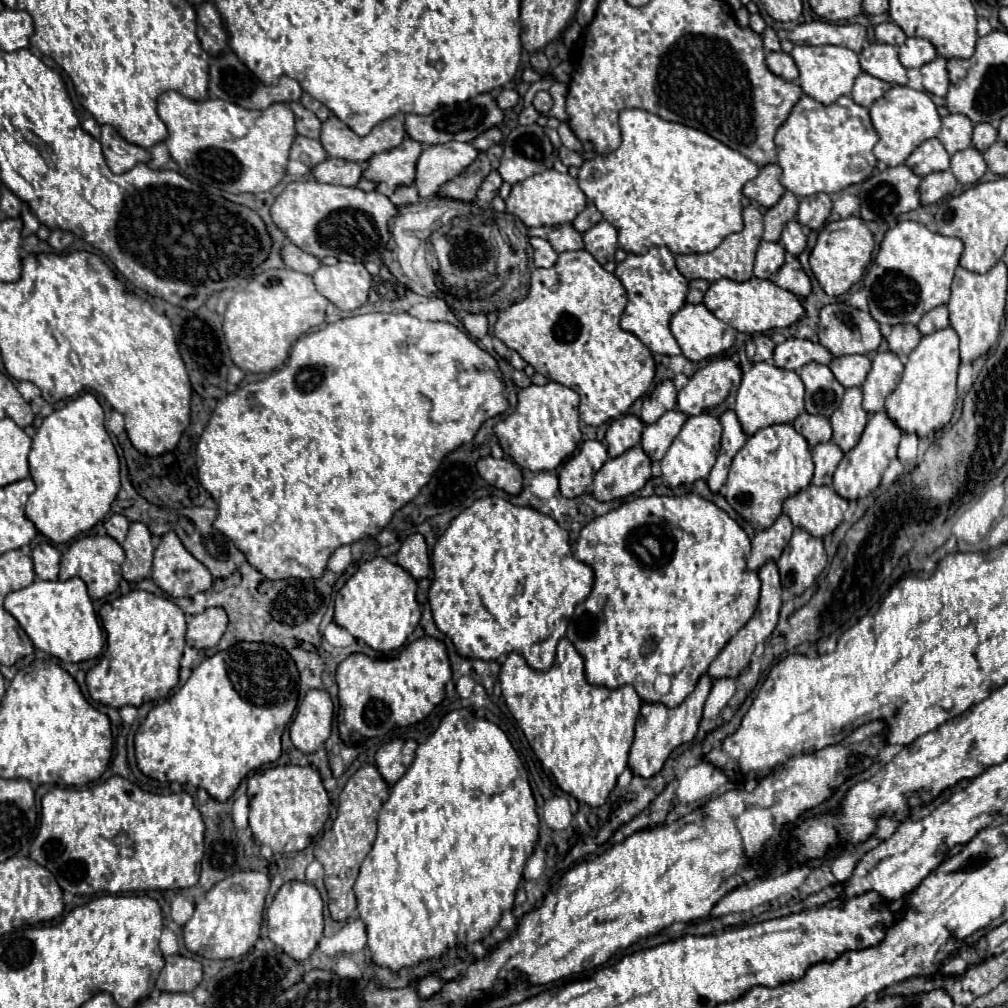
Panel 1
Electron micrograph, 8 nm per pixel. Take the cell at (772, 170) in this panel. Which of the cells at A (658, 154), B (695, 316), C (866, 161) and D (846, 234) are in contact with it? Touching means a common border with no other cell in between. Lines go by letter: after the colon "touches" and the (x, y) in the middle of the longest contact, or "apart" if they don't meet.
A: touches (748, 180)
B: apart
C: touches (780, 175)
D: apart

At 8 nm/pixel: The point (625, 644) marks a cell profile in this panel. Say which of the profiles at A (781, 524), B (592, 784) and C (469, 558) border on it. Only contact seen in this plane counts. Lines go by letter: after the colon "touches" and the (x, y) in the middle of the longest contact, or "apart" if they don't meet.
A: touches (747, 558)
B: touches (600, 685)
C: touches (591, 588)

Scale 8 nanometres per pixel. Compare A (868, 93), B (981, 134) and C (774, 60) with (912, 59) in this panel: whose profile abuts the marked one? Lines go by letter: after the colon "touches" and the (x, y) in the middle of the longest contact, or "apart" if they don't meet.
A: apart
B: apart
C: apart

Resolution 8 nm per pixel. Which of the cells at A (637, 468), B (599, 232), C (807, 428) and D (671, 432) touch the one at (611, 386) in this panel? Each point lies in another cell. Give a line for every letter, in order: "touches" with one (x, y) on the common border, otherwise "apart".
A: apart
B: touches (593, 257)
C: apart
D: apart

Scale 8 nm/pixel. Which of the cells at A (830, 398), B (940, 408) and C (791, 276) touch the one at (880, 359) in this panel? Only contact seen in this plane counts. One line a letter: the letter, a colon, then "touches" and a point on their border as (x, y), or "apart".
A: apart
B: touches (896, 385)
C: apart

